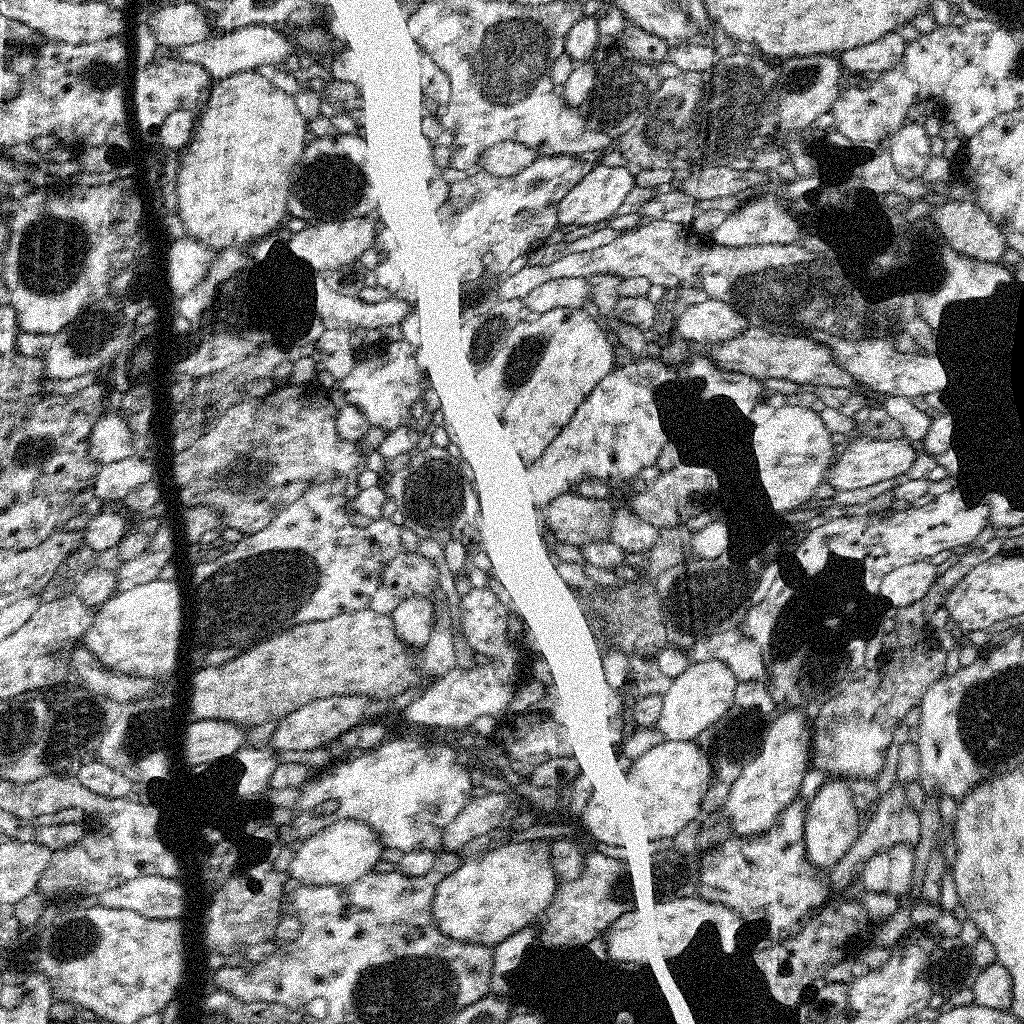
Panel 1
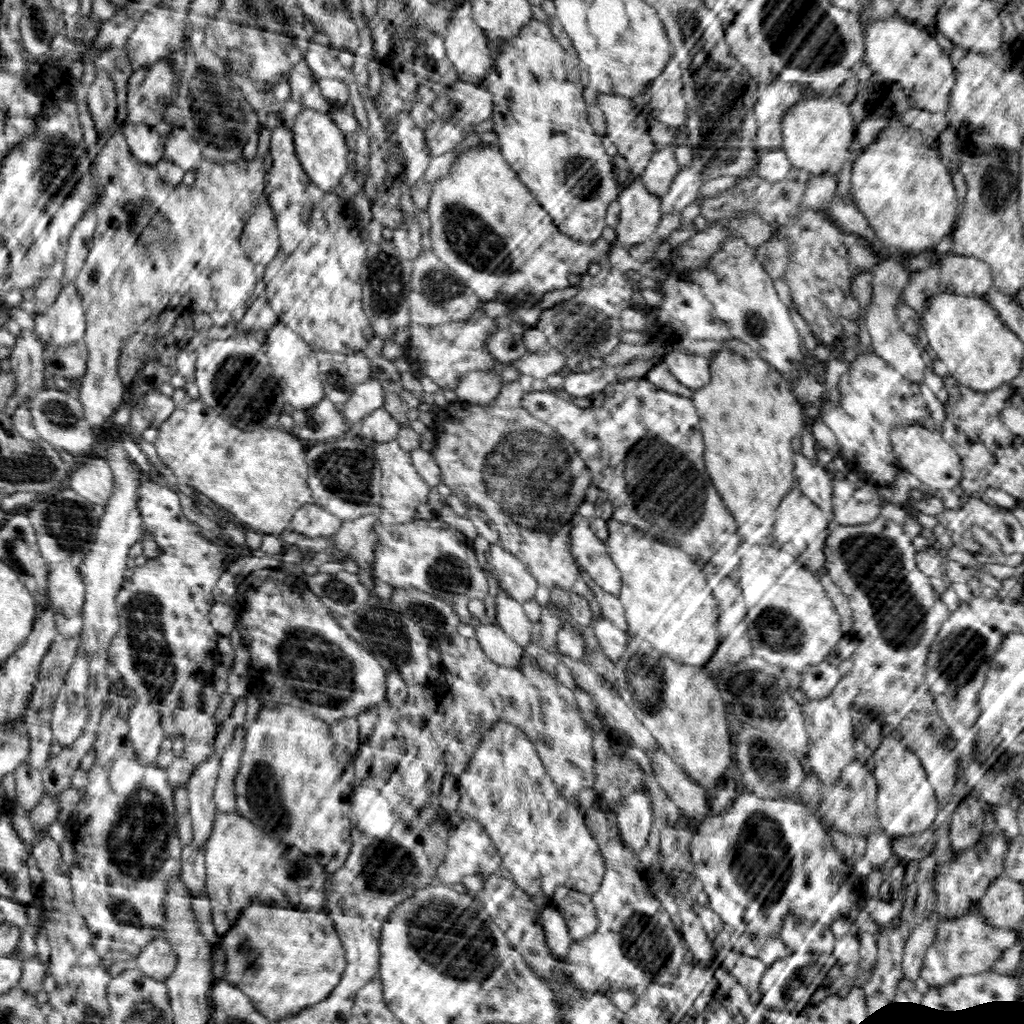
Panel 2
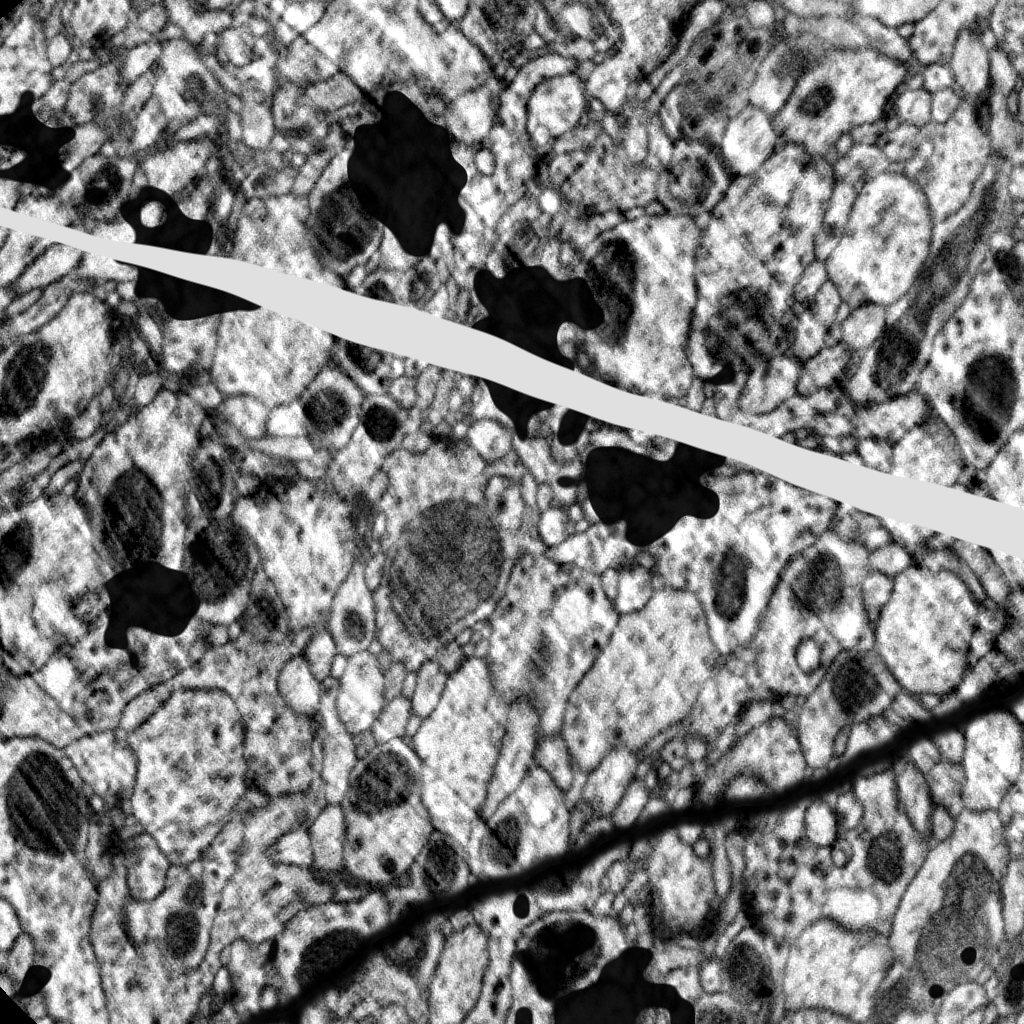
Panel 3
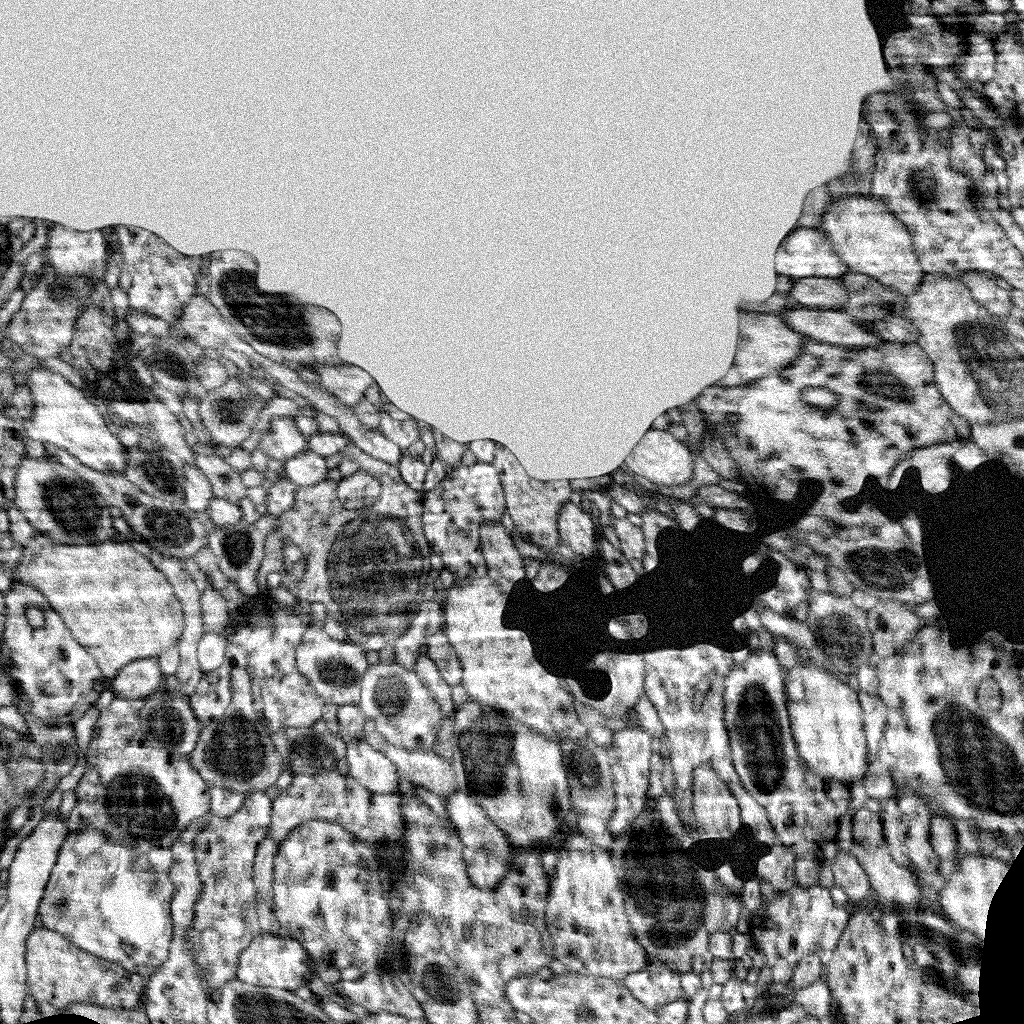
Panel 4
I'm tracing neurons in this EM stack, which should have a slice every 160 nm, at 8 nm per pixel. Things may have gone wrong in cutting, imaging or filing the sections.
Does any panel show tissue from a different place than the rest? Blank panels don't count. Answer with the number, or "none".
none

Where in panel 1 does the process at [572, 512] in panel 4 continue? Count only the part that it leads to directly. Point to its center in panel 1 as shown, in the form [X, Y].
[207, 741]

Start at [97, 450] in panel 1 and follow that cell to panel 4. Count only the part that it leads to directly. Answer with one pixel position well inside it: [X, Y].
[368, 766]

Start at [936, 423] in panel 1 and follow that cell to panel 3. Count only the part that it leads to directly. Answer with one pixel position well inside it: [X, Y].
[970, 63]

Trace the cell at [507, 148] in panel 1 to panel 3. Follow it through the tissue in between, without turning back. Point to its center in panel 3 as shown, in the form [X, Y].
[473, 115]

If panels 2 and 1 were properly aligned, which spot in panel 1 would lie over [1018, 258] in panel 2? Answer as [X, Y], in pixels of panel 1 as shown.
[604, 913]

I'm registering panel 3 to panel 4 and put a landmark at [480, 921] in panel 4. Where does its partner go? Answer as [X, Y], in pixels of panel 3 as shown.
[271, 874]

